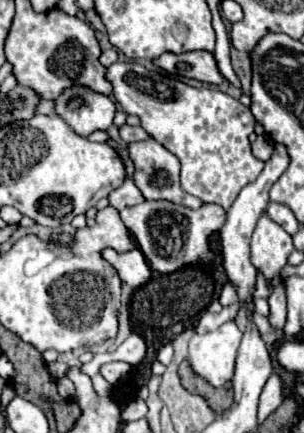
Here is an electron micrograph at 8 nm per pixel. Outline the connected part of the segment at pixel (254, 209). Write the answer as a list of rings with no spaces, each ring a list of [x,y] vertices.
[[[277,144],[275,146],[275,152],[273,156],[265,162],[265,168],[263,172],[259,174],[259,178],[251,184],[247,184],[241,194],[237,196],[235,204],[231,206],[231,210],[227,212],[227,218],[225,218],[225,224],[221,228],[221,242],[223,242],[223,266],[225,266],[225,272],[227,272],[227,278],[229,278],[229,284],[233,284],[233,288],[237,290],[237,296],[239,296],[239,302],[245,310],[249,310],[249,314],[253,316],[253,310],[255,310],[255,298],[253,298],[253,292],[255,292],[255,280],[257,280],[257,272],[255,268],[251,268],[251,234],[255,230],[255,224],[259,220],[259,216],[265,212],[267,204],[269,204],[269,188],[275,184],[275,180],[279,180],[279,176],[285,172],[287,168],[287,150]]]

